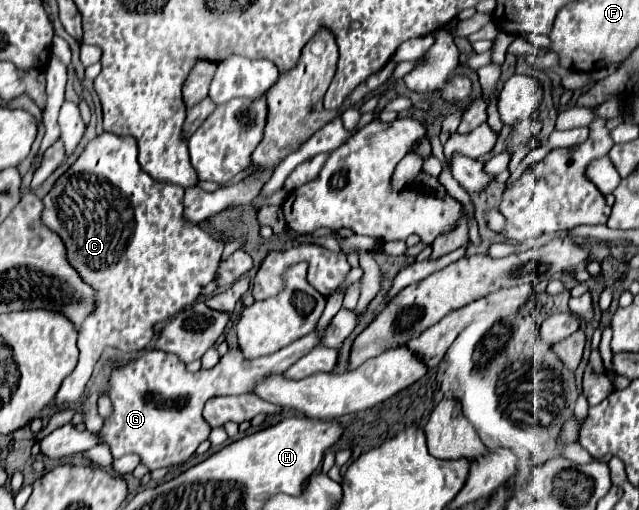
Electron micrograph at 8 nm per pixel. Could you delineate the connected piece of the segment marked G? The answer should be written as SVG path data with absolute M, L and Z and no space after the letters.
M308 333L278 353L252 361L244 359L240 350L229 349L214 369L200 369L196 373L186 371L178 357L162 351L150 351L126 361L110 373L108 397L112 401L112 415L104 419L104 425L98 431L98 443L108 445L112 457L136 453L140 463L150 471L180 465L210 435L208 423L202 419L202 409L208 399L248 393L248 385L252 385L256 377L284 373L304 357L312 345L316 345L316 333Z

